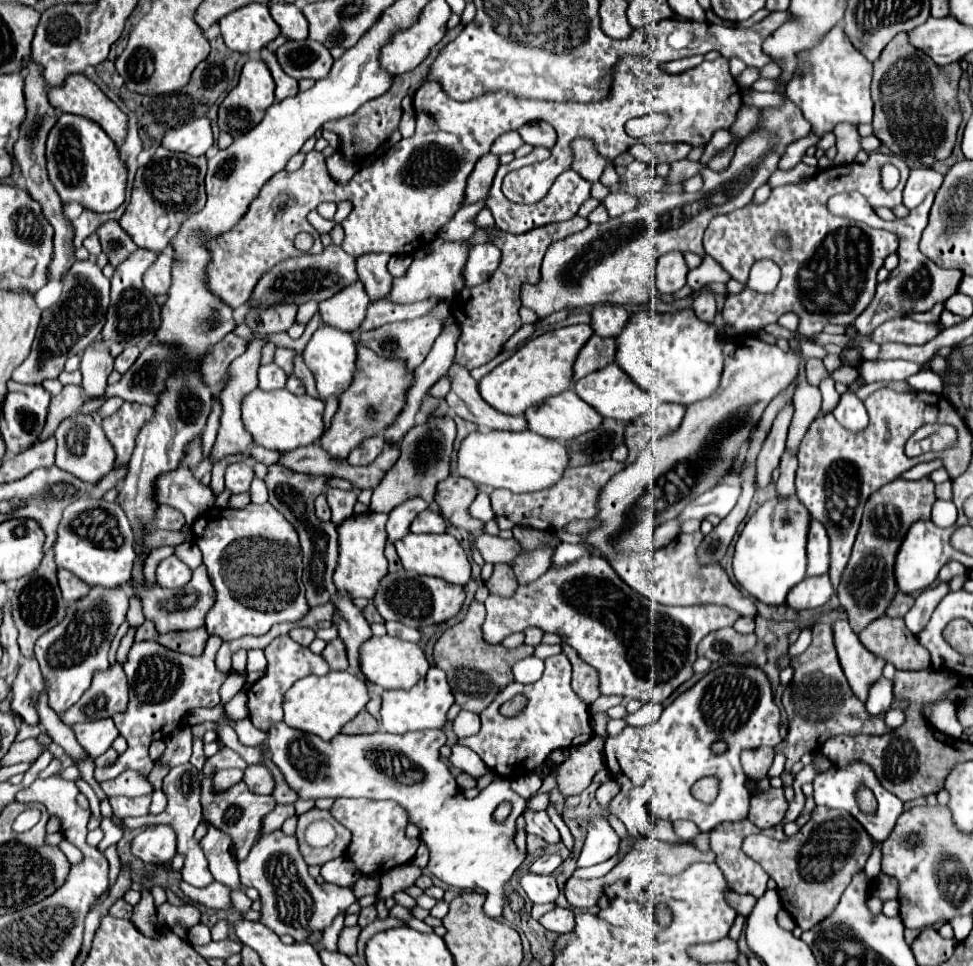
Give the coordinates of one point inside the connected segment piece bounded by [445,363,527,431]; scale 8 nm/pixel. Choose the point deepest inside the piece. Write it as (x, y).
(464, 400)

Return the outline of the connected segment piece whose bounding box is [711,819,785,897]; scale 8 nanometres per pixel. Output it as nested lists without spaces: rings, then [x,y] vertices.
[[[743,819],[743,821],[735,821],[735,823],[727,823],[727,825],[719,825],[711,831],[711,849],[713,853],[717,853],[717,865],[721,867],[725,879],[727,879],[727,885],[737,891],[737,893],[749,893],[753,897],[761,897],[767,889],[767,881],[769,881],[769,875],[763,871],[763,867],[759,867],[753,859],[749,859],[743,849],[741,849],[741,843],[747,835],[751,833],[763,833],[763,835],[769,835],[773,839],[785,839],[785,833],[781,829],[781,825],[775,825],[771,829],[759,829],[755,827],[749,819]]]

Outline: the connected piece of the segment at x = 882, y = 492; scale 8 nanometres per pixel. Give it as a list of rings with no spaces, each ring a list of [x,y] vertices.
[[[923,477],[919,481],[905,481],[895,479],[883,489],[879,489],[875,495],[869,497],[861,521],[861,529],[857,533],[857,541],[853,545],[851,559],[841,575],[837,597],[841,601],[841,607],[845,609],[849,623],[855,633],[865,629],[871,621],[883,617],[897,595],[897,583],[895,583],[895,557],[899,553],[899,545],[903,543],[909,527],[917,519],[929,519],[931,517],[931,505],[935,501],[933,493],[933,481],[929,477]]]

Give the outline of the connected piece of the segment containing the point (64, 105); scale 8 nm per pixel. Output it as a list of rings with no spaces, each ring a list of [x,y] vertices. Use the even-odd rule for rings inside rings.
[[[75,73],[75,75],[69,75],[63,85],[59,87],[47,87],[47,99],[53,107],[65,111],[65,113],[73,113],[73,115],[81,115],[81,117],[87,117],[95,123],[99,123],[113,141],[119,141],[127,135],[127,115],[89,79],[85,77],[83,73]]]

